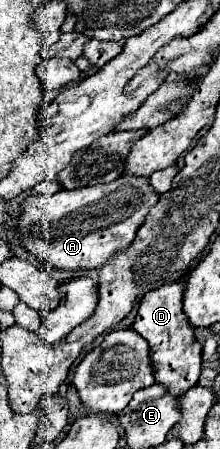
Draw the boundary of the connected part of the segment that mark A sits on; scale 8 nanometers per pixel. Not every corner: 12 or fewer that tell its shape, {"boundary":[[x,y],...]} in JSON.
{"boundary":[[120,175],[28,195],[18,231],[48,267],[100,269],[156,203]]}

